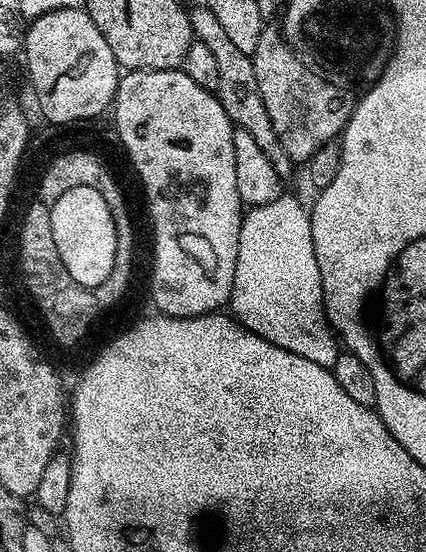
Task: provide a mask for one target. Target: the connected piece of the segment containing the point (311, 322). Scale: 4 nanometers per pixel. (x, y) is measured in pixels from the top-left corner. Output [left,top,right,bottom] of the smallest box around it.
[230,194,342,368]

